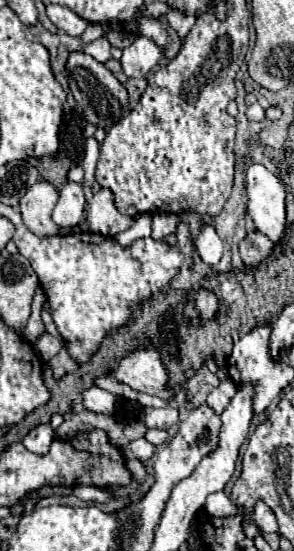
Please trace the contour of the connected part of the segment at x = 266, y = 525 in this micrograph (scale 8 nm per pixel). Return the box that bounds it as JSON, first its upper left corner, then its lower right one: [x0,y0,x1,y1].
[254,500,278,532]

